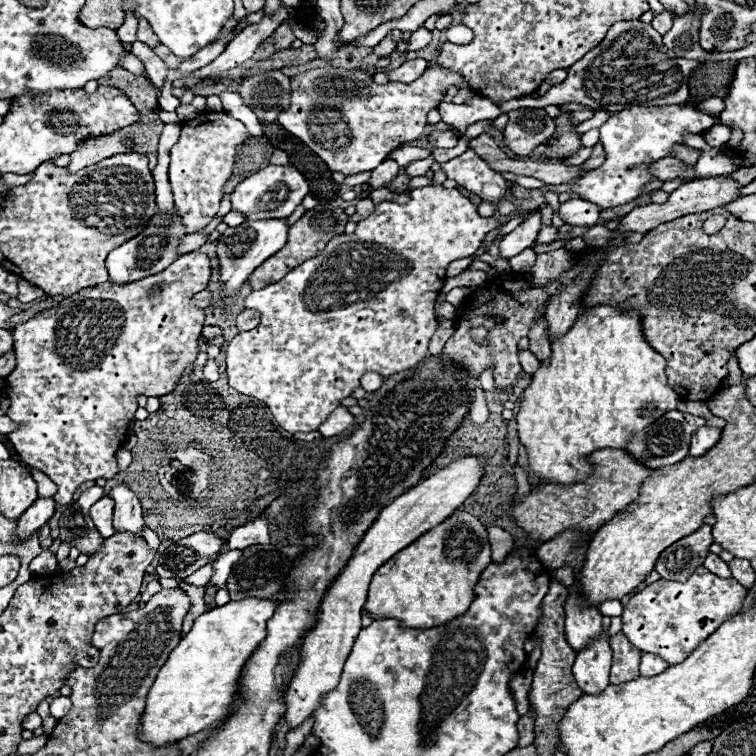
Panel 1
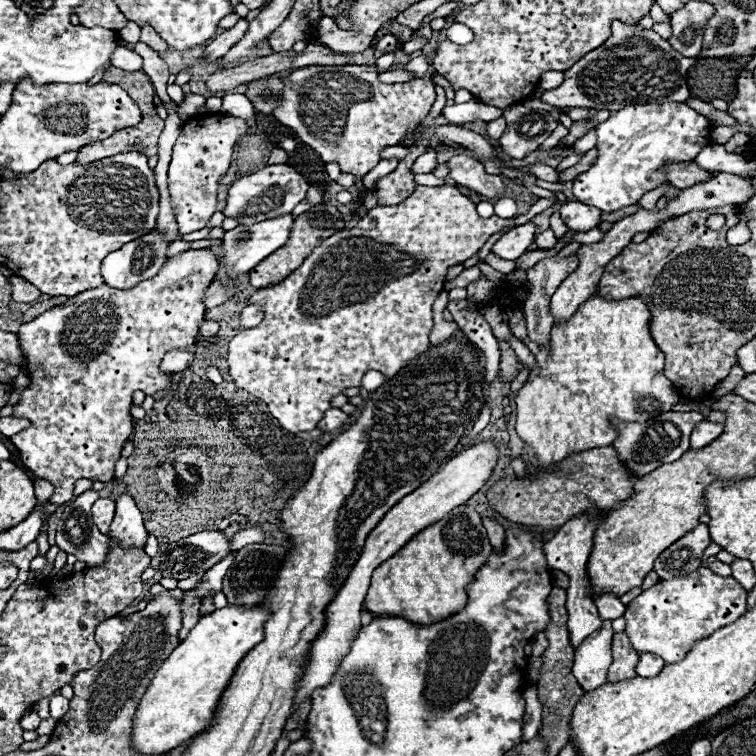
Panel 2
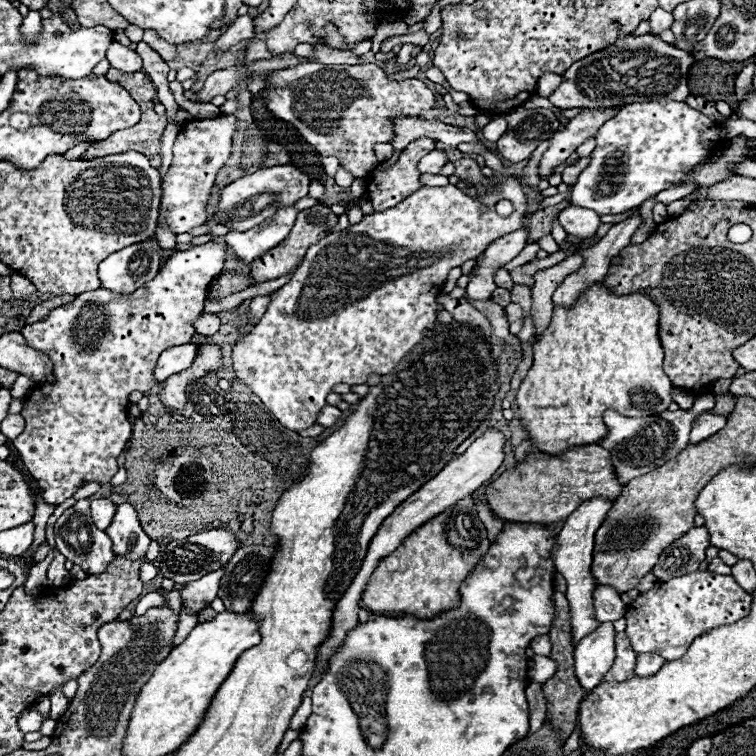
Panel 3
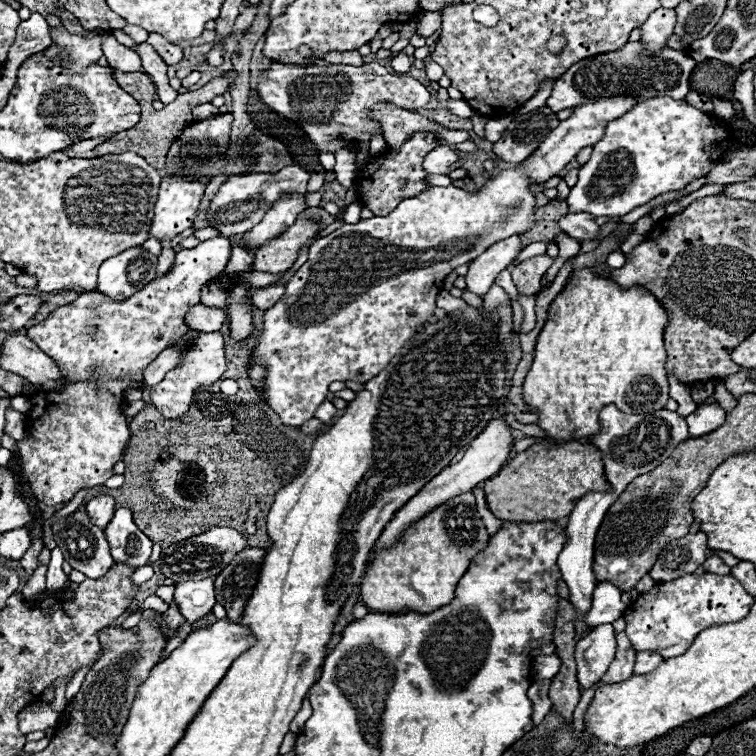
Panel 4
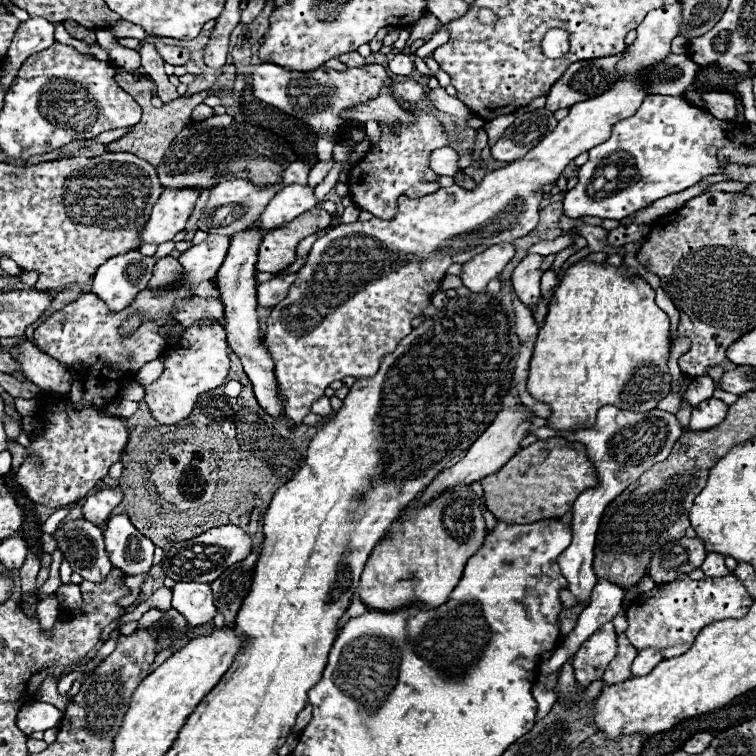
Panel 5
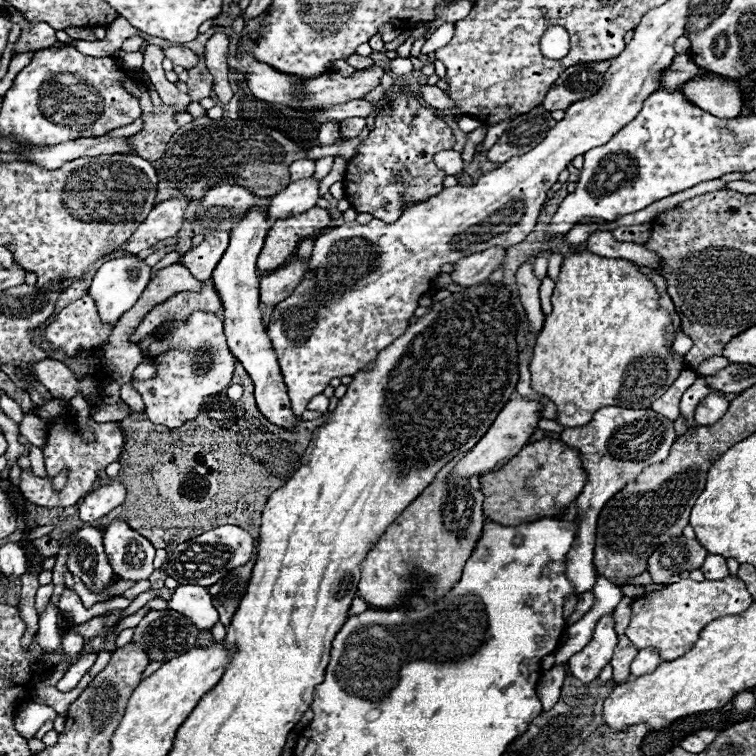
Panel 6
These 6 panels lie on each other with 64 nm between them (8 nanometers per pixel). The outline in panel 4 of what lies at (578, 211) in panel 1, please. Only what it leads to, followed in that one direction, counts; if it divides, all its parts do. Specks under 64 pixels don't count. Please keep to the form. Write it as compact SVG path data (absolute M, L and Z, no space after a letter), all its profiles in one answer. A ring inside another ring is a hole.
M566 214L558 224L562 232L578 240L594 240L600 234L600 226L590 214Z

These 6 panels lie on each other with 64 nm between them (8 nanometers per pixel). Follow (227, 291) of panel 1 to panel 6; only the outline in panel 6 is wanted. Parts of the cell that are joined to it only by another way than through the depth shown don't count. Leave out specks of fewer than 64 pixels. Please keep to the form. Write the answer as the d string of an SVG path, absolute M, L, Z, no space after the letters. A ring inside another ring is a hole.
M306 178L290 182L280 194L276 194L270 202L270 220L286 218L290 214L300 214L316 206L318 194L318 180Z

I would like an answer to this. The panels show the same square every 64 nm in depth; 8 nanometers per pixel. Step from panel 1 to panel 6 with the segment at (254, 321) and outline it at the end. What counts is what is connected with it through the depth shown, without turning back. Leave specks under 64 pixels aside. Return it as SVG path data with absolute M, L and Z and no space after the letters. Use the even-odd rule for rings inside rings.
M292 256L290 262L260 278L260 302L266 306L276 306L278 302L286 300L296 290L296 286L304 282L308 272L310 262Z

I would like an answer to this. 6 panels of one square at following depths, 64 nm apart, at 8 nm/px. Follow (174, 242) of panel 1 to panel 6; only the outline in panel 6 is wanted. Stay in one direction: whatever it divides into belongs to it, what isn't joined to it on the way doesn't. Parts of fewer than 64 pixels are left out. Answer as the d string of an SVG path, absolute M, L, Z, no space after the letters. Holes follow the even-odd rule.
M124 256L124 258L114 258L114 260L104 262L94 274L90 290L88 290L88 296L96 302L100 320L104 324L114 326L122 318L122 314L136 304L148 280L150 280L150 268L144 264L144 260L138 260L138 256Z

